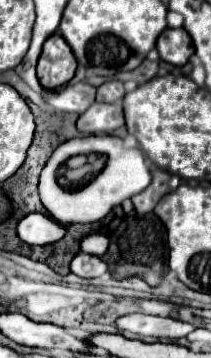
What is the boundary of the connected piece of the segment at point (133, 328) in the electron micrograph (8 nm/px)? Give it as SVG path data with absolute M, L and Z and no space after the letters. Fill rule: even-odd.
M131 313L131 315L123 315L115 321L115 325L119 329L127 329L131 333L137 335L147 335L147 337L155 337L155 339L181 339L185 337L189 331L193 331L195 327L171 317L155 317L155 315L145 315L145 313Z

